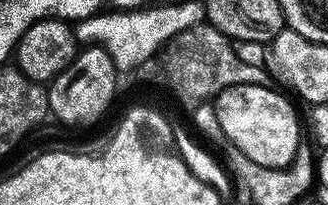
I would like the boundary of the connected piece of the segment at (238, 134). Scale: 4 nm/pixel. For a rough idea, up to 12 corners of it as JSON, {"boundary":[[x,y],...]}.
{"boundary":[[278,88],[225,89],[217,123],[238,149],[284,168],[301,117]]}

